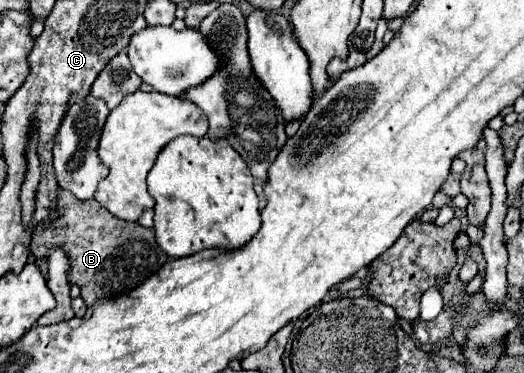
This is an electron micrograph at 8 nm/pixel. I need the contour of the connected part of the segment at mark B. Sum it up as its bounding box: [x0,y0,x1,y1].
[30,189,168,307]

